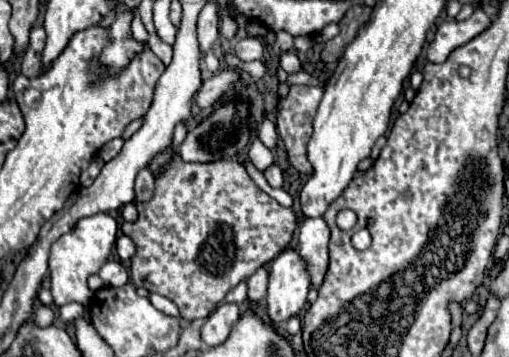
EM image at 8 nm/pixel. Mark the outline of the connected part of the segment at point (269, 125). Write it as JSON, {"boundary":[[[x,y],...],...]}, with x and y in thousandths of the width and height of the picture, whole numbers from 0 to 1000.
{"boundary":[[[519,333],[515,356],[511,356],[511,378],[507,389],[534,423],[542,412],[542,389],[546,389],[546,373],[542,373],[542,350],[530,339],[530,333]]]}

